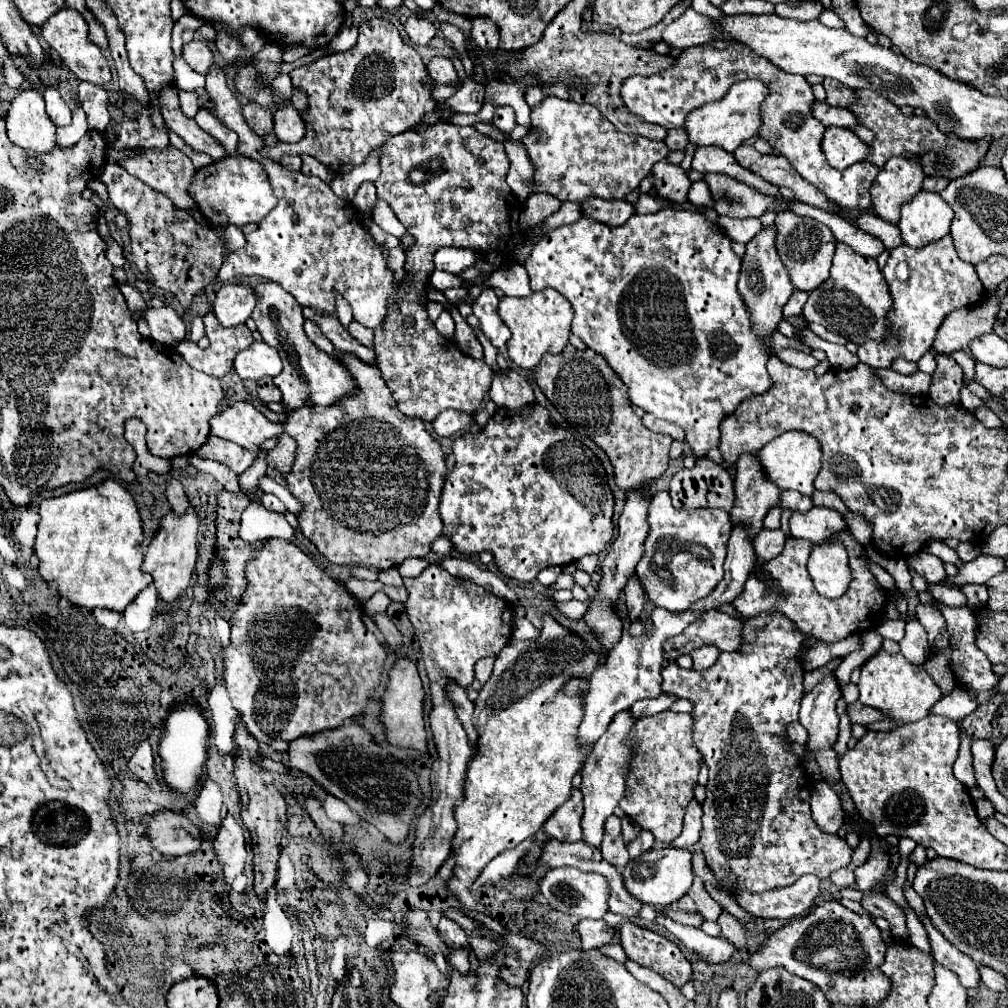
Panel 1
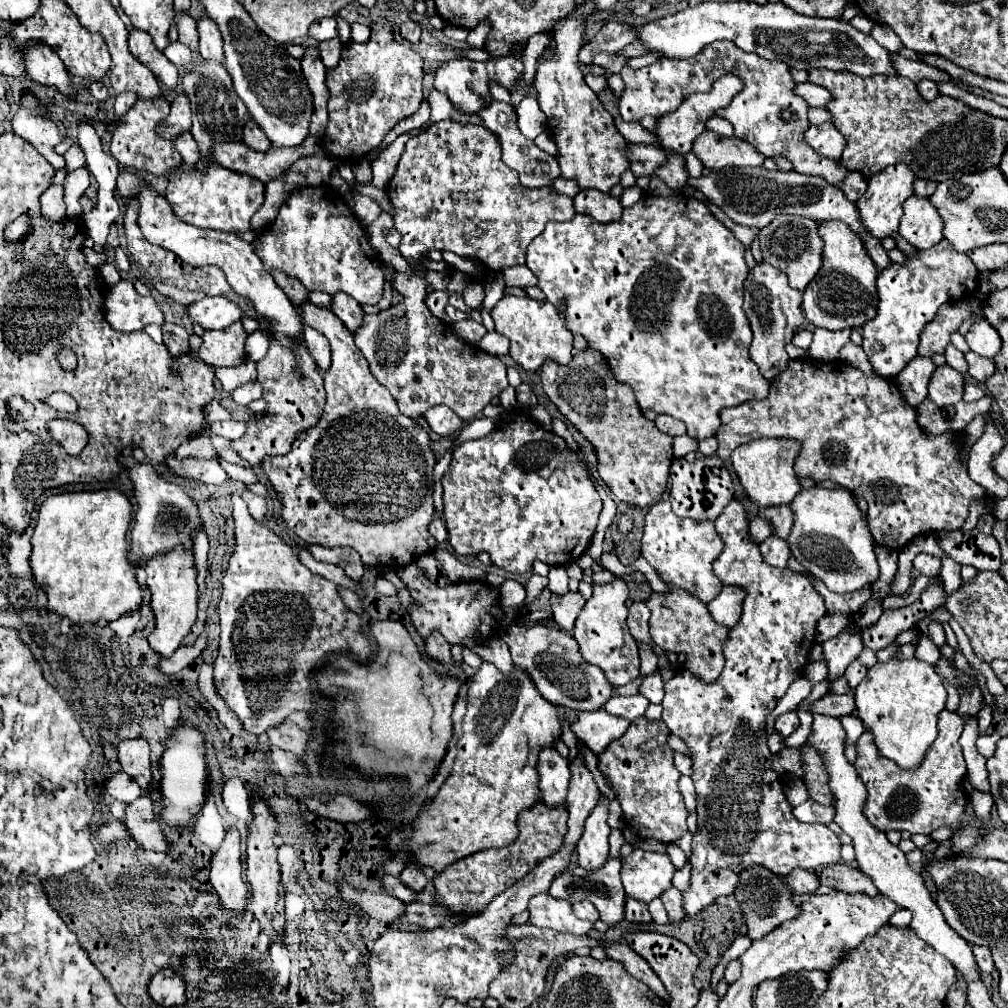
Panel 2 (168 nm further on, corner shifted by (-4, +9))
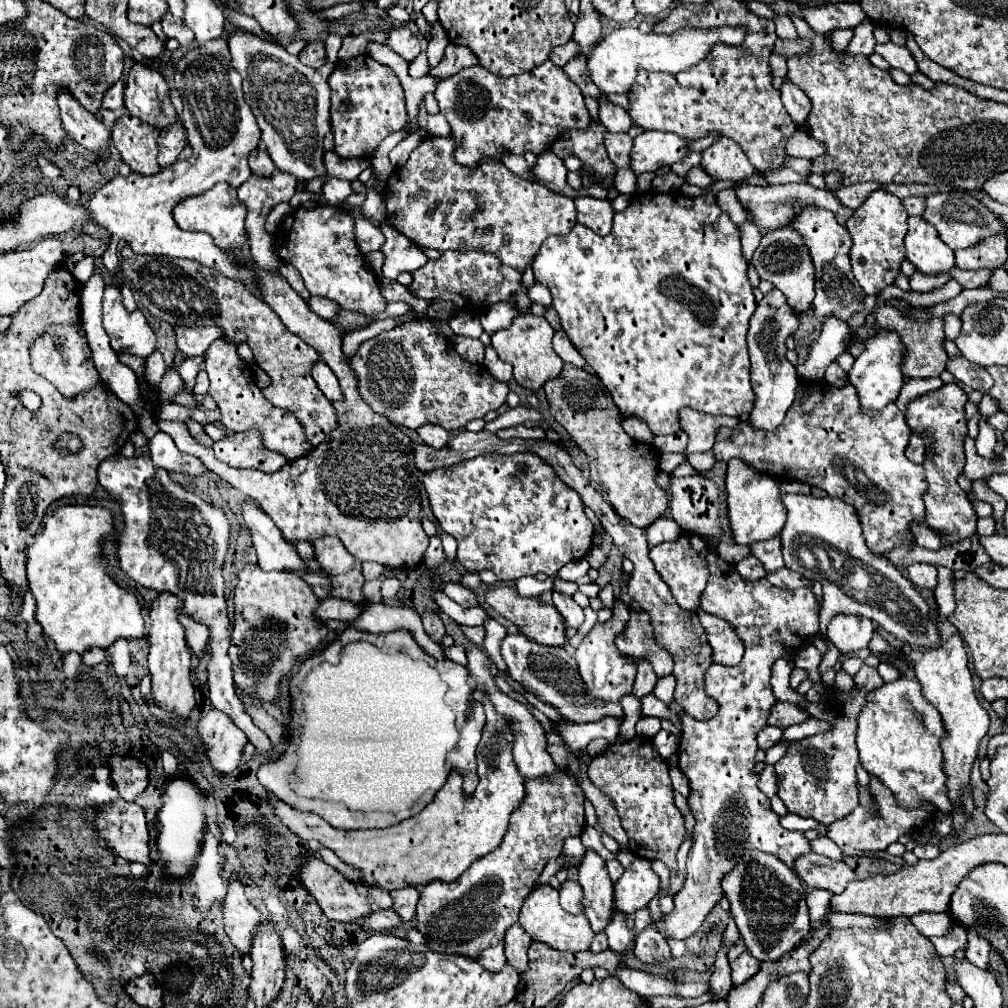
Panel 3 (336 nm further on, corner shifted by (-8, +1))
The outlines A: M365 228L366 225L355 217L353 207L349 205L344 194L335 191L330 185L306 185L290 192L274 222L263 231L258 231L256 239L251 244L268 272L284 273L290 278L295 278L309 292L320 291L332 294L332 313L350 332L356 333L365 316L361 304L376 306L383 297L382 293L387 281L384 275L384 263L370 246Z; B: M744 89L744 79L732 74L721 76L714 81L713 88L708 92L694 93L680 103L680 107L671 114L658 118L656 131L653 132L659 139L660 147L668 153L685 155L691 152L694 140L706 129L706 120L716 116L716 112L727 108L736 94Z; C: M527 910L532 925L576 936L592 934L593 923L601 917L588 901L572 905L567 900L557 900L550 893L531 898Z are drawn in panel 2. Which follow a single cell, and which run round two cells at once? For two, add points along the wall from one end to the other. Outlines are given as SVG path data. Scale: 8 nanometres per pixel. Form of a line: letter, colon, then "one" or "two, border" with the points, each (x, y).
A: two, border (332, 294), (337, 292), (348, 293), (360, 304)
B: one
C: two, border (573, 905), (573, 913), (576, 916), (592, 923)

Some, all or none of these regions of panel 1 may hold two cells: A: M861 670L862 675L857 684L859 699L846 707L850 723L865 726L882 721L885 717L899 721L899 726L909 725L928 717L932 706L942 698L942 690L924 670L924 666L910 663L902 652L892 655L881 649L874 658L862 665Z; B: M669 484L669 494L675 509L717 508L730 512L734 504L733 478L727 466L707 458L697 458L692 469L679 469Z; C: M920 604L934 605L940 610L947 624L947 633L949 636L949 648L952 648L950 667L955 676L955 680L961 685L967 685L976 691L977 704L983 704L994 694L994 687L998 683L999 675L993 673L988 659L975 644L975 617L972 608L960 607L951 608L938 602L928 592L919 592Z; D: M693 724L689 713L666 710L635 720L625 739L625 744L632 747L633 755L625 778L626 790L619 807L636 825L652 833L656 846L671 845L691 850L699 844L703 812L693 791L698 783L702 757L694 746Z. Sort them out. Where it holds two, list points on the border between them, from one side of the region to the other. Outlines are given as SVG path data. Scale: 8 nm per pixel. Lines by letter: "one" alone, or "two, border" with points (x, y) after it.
A: two, border (858, 701), (872, 706), (884, 716)
B: one
C: one
D: two, border (694, 797), (685, 808), (680, 833), (670, 844)

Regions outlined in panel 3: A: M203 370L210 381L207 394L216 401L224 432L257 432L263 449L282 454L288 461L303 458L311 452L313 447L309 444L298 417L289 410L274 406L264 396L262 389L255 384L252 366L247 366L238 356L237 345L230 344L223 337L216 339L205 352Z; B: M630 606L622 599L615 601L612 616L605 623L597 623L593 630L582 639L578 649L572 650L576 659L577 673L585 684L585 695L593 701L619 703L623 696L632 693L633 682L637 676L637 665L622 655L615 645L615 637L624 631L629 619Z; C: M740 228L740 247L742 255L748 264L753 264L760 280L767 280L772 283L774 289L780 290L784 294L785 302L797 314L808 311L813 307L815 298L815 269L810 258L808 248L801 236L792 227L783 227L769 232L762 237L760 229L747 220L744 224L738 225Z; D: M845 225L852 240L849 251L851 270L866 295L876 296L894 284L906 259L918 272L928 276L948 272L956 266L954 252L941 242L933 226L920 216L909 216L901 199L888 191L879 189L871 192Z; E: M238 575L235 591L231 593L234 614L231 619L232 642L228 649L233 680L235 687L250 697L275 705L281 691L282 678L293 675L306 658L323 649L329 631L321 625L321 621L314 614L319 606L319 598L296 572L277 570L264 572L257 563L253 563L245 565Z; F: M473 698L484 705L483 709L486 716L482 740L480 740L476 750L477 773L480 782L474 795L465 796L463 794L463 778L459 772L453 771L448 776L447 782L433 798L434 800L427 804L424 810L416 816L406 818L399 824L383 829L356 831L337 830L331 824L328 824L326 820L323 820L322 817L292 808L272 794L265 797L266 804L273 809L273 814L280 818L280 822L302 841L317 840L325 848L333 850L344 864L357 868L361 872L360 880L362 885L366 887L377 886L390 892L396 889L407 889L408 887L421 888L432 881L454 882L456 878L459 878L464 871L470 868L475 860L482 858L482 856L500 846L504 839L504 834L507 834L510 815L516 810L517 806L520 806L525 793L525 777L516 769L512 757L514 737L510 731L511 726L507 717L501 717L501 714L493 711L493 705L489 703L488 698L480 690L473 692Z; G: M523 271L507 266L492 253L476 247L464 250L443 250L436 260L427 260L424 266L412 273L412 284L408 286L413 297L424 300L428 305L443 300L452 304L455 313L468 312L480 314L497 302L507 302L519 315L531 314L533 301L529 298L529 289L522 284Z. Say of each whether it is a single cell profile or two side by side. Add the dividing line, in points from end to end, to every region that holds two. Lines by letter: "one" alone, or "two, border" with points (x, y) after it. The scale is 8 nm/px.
A: one
B: one
C: two, border (762, 237), (751, 256), (751, 263)
D: two, border (909, 216), (906, 220), (907, 229), (903, 237), (904, 253), (907, 258)
E: one
F: one
G: one

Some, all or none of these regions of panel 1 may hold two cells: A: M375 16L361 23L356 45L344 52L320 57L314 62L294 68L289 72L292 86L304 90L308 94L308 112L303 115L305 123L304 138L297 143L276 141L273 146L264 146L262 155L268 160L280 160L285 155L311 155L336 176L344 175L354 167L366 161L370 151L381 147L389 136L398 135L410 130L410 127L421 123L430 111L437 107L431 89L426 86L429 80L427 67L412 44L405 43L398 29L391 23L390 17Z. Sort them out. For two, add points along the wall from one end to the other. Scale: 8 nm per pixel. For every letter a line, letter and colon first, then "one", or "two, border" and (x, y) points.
A: one

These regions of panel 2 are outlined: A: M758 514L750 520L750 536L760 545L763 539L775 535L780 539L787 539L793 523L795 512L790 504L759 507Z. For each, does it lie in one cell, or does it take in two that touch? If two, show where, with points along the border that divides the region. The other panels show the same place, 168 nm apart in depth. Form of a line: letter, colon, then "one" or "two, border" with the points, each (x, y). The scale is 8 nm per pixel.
A: two, border (757, 515), (762, 516), (772, 525), (773, 534)

